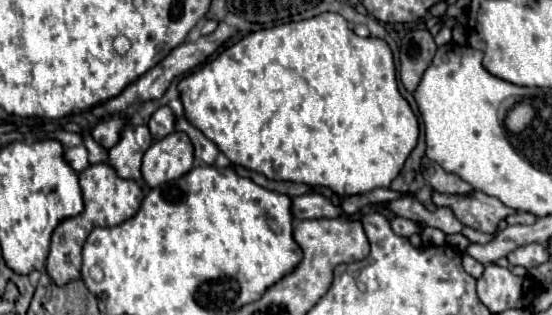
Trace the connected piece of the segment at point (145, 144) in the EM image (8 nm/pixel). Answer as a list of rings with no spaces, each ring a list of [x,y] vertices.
[[[129,124],[123,130],[121,140],[109,150],[109,164],[117,170],[117,174],[121,178],[139,180],[141,178],[141,160],[149,146],[151,146],[149,128]]]

